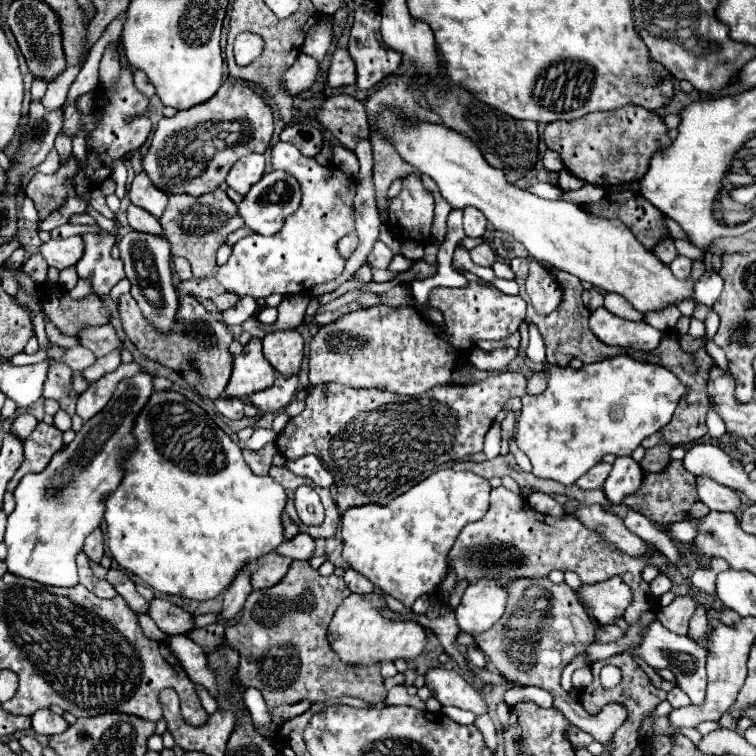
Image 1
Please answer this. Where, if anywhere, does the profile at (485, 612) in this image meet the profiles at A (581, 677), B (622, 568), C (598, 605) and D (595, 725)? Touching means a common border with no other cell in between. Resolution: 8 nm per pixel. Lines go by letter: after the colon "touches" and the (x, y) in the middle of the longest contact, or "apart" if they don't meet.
A: apart
B: touches (489, 577)
C: apart
D: touches (504, 608)

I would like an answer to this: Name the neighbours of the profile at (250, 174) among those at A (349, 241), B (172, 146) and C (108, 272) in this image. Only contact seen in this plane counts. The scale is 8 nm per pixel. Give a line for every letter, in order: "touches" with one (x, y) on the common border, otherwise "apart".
A: apart
B: touches (239, 160)
C: apart

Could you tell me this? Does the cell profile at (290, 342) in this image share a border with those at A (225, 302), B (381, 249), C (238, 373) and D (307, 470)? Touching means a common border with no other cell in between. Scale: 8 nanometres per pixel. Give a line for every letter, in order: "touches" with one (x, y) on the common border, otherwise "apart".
A: apart
B: apart
C: touches (267, 359)
D: apart

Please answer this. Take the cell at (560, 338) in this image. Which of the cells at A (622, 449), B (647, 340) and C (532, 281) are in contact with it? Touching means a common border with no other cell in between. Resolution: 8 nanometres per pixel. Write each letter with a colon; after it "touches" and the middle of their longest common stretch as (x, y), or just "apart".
A: touches (558, 365)
B: touches (592, 331)
C: touches (561, 298)

